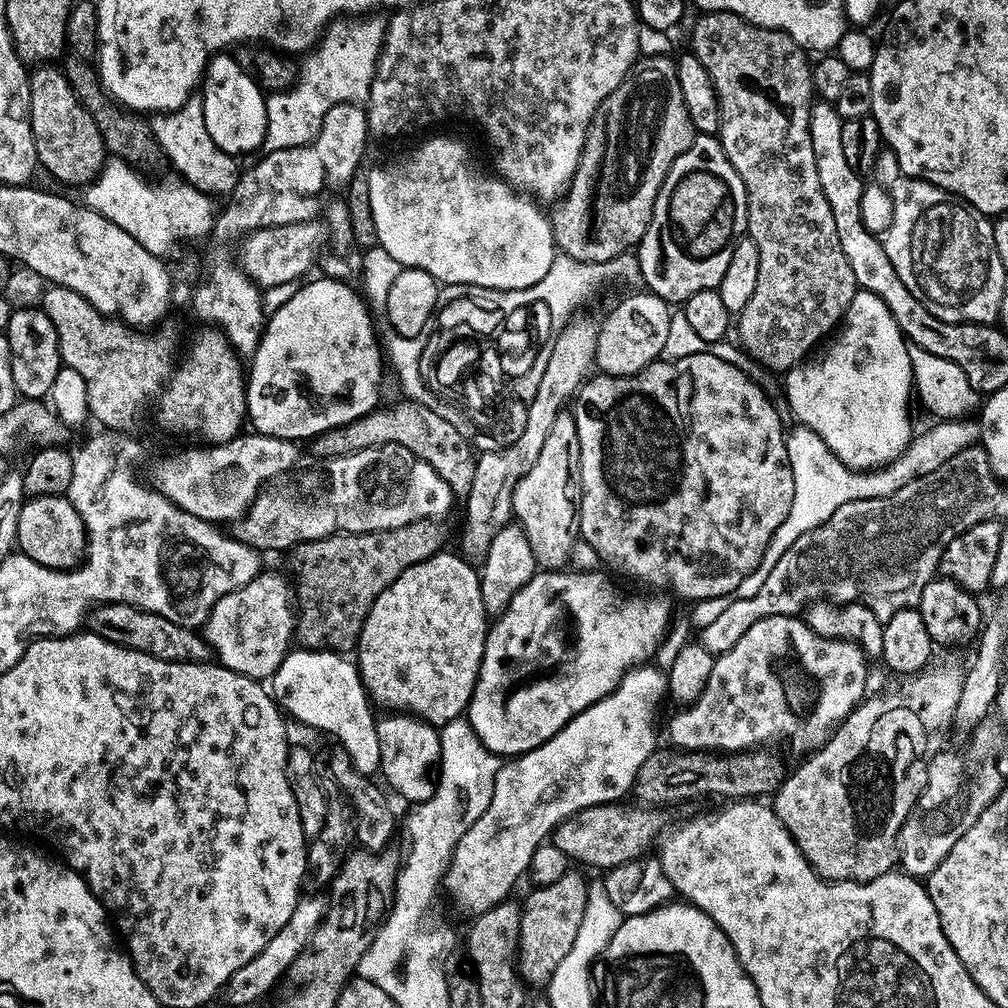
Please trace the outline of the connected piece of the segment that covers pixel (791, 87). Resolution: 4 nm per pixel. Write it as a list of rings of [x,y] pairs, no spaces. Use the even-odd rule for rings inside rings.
[[[704,12],[700,14],[700,17],[696,20],[696,25],[692,28],[690,51],[698,58],[698,62],[706,68],[706,74],[710,76],[710,82],[714,82],[714,90],[720,107],[718,139],[726,158],[730,158],[730,166],[734,166],[734,170],[738,170],[738,174],[746,186],[746,194],[748,195],[747,235],[751,236],[754,246],[758,246],[758,286],[754,286],[754,298],[750,298],[750,302],[746,302],[746,306],[738,314],[738,319],[734,324],[734,332],[740,335],[740,338],[738,338],[740,348],[753,361],[758,360],[766,367],[773,368],[777,374],[783,374],[805,359],[839,325],[844,318],[846,306],[850,306],[850,298],[854,298],[854,294],[858,291],[854,270],[850,270],[850,262],[846,262],[846,254],[842,254],[842,242],[838,242],[838,234],[834,230],[834,214],[830,210],[830,202],[826,202],[822,182],[818,182],[814,142],[810,142],[809,107],[814,98],[810,60],[804,49],[799,48],[794,42],[794,38],[790,38],[785,32],[752,24],[733,12]]]

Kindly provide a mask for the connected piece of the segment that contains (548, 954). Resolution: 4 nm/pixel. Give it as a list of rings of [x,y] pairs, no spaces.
[[[565,870],[554,882],[533,887],[533,892],[522,900],[518,967],[525,985],[547,985],[562,958],[566,958],[578,934],[578,926],[582,926],[589,883],[589,877],[584,877],[582,873]]]

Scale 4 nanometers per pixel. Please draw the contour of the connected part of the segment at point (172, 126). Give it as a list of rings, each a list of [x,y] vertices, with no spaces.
[[[191,96],[178,110],[153,115],[150,127],[163,159],[172,163],[171,171],[190,185],[211,197],[231,195],[240,180],[239,161],[215,146],[206,131],[205,114],[202,112],[202,98]]]

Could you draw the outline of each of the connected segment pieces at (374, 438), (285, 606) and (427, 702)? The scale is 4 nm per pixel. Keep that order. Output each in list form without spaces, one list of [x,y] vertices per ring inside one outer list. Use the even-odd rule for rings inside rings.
[[[407,398],[401,399],[401,404],[392,404],[389,408],[377,407],[375,412],[366,414],[349,424],[343,424],[340,428],[331,428],[329,432],[315,437],[310,447],[323,458],[333,456],[345,456],[347,452],[361,452],[364,448],[377,448],[379,444],[401,444],[406,450],[416,453],[422,458],[450,486],[450,490],[456,493],[457,497],[467,497],[470,486],[474,482],[474,470],[476,469],[477,453],[470,443],[469,437],[462,435],[444,417],[443,411],[435,412],[427,408],[427,403],[416,403]]]
[[[264,570],[246,582],[246,586],[218,598],[214,610],[210,610],[202,635],[223,668],[264,682],[275,674],[293,647],[297,619],[294,588],[289,577],[287,580],[280,572]]]
[[[441,550],[410,566],[389,588],[378,594],[360,631],[360,643],[354,656],[360,670],[360,681],[364,683],[373,705],[381,704],[384,710],[396,714],[419,716],[437,726],[459,720],[467,713],[490,627],[477,569],[463,555],[455,556],[448,551]]]

